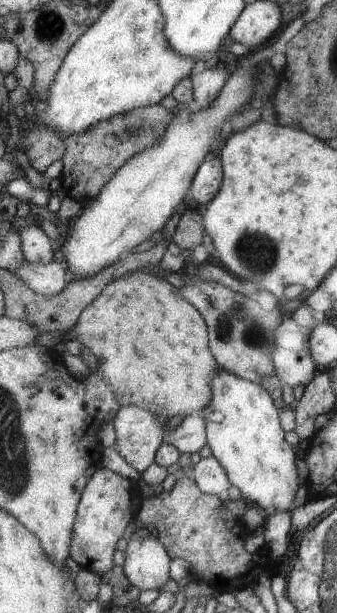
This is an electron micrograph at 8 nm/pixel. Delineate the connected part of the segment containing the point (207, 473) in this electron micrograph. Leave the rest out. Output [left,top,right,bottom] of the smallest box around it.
[191,456,231,497]

